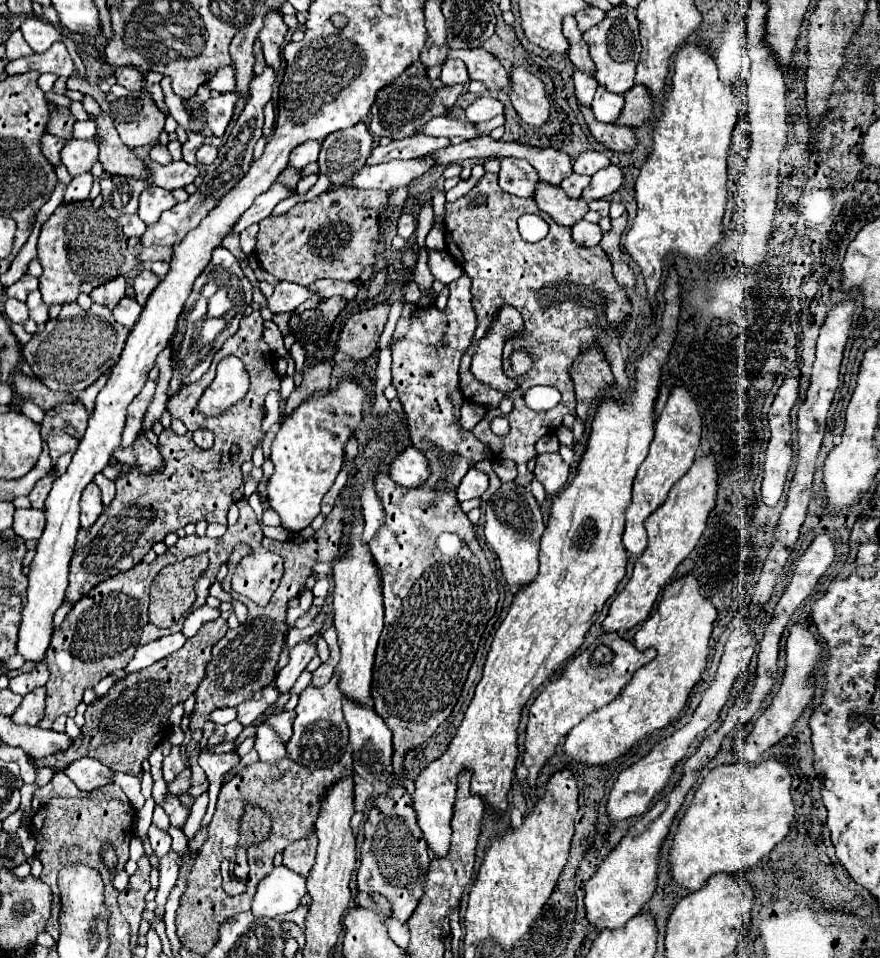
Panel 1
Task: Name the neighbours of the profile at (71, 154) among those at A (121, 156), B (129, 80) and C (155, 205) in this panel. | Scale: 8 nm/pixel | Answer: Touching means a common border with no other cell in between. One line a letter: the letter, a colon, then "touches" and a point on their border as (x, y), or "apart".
A: touches (97, 153)
B: apart
C: apart

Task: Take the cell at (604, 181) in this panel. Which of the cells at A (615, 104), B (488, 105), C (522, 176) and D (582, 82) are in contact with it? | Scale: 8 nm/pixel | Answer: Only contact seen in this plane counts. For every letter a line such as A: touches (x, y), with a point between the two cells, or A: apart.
A: apart
B: apart
C: apart
D: apart

